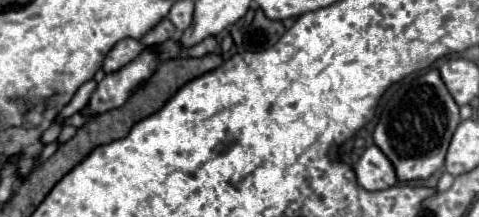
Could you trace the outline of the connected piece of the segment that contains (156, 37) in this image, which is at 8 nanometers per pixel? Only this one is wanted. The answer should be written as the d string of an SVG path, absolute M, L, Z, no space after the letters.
M163 19L159 25L155 25L155 27L143 37L143 45L145 45L145 47L159 45L159 43L163 43L163 41L175 37L175 33L177 33L175 25L171 25L169 19Z

